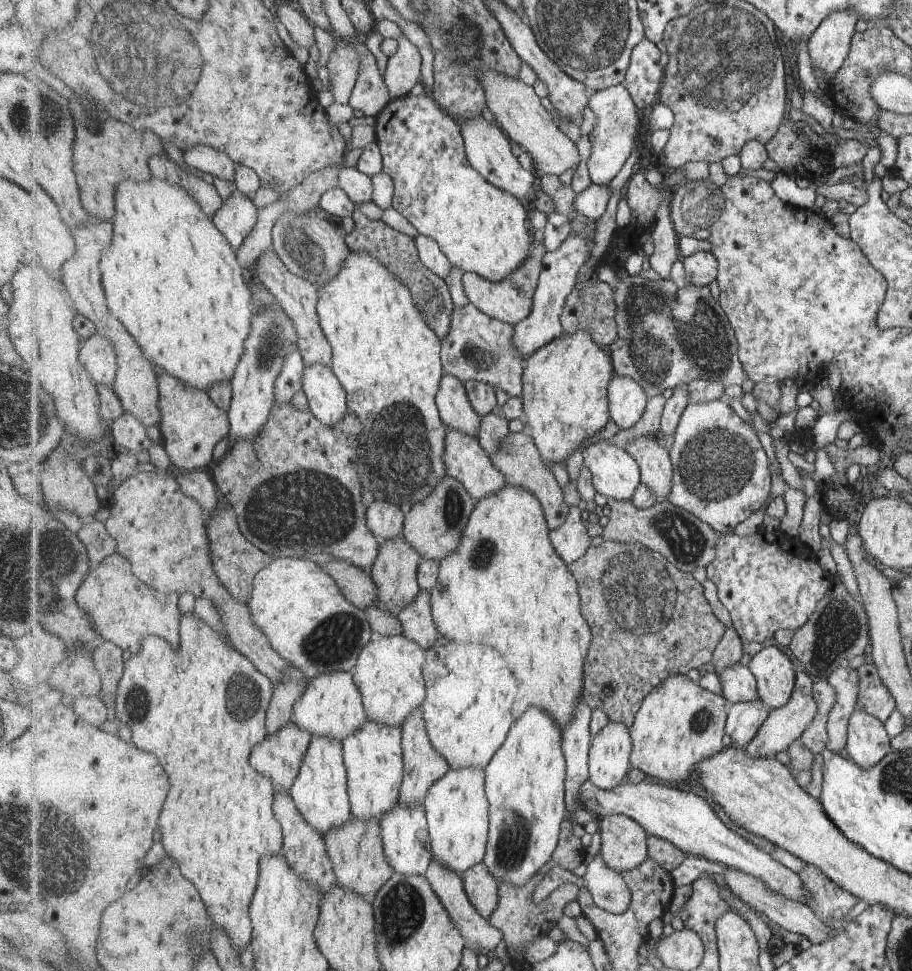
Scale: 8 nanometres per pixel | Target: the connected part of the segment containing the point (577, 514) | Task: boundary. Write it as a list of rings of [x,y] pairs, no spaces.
[[[582,506],[570,507],[567,520],[558,529],[550,531],[550,538],[557,552],[567,564],[578,561],[591,547],[591,536]]]

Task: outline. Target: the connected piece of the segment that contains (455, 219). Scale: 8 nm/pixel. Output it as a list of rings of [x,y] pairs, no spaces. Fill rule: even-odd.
[[[422,92],[420,95],[413,96],[410,93],[401,98],[392,98],[389,104],[375,118],[376,141],[381,147],[381,152],[384,160],[383,172],[390,174],[394,180],[394,201],[393,208],[403,217],[407,218],[417,232],[421,235],[434,238],[444,253],[449,257],[453,266],[461,267],[465,272],[476,272],[486,279],[491,279],[493,282],[500,281],[505,278],[512,270],[520,267],[523,261],[526,261],[531,248],[531,238],[527,234],[529,226],[529,210],[525,201],[522,201],[517,195],[511,194],[508,190],[503,190],[501,187],[490,183],[470,162],[466,154],[466,144],[464,135],[462,134],[461,124],[455,120],[447,111],[439,106],[438,102],[433,98],[431,93]]]

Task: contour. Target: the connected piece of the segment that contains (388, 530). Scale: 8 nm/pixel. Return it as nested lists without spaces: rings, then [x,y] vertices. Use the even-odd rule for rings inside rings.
[[[375,499],[369,505],[369,528],[383,542],[403,534],[405,510],[391,499]]]

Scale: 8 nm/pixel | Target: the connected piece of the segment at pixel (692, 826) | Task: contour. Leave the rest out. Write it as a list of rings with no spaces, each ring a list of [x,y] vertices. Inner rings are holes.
[[[589,778],[581,787],[579,801],[583,809],[595,814],[597,820],[609,815],[629,815],[644,826],[649,836],[655,835],[670,840],[688,855],[703,857],[711,862],[742,870],[760,878],[772,891],[781,893],[788,899],[809,904],[810,891],[801,877],[779,864],[769,853],[759,850],[755,844],[727,828],[727,824],[723,824],[719,814],[703,796],[659,783],[648,779],[633,784],[625,780],[615,788],[603,790]]]

